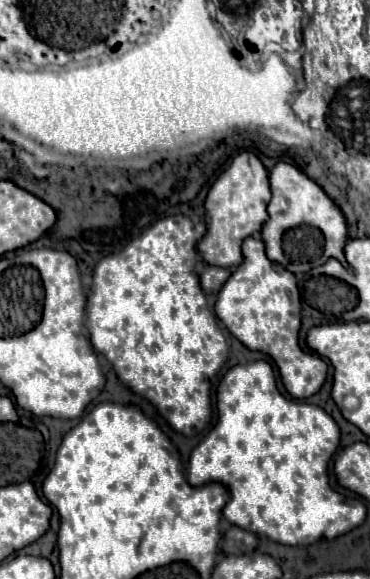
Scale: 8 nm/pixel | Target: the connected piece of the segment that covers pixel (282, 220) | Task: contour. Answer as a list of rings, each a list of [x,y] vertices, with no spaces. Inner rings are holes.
[[[277,163],[269,173],[271,179],[271,201],[269,221],[263,227],[263,241],[267,257],[275,263],[285,265],[291,273],[307,273],[327,259],[345,261],[343,245],[347,243],[347,221],[335,201],[303,171],[289,163]]]

